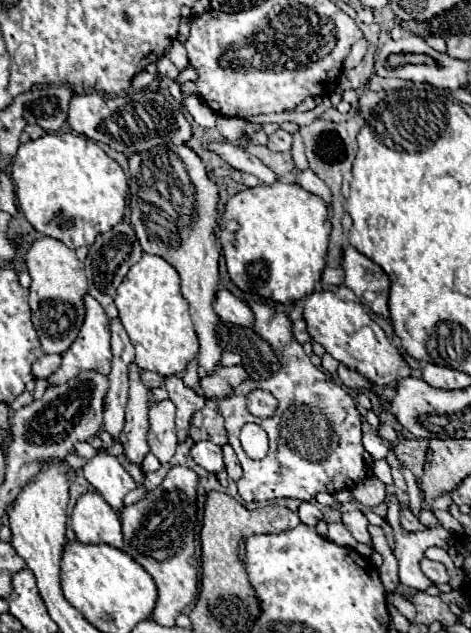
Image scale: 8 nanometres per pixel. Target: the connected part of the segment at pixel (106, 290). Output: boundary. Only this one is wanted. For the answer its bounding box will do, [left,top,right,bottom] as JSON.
[84,222,142,318]

